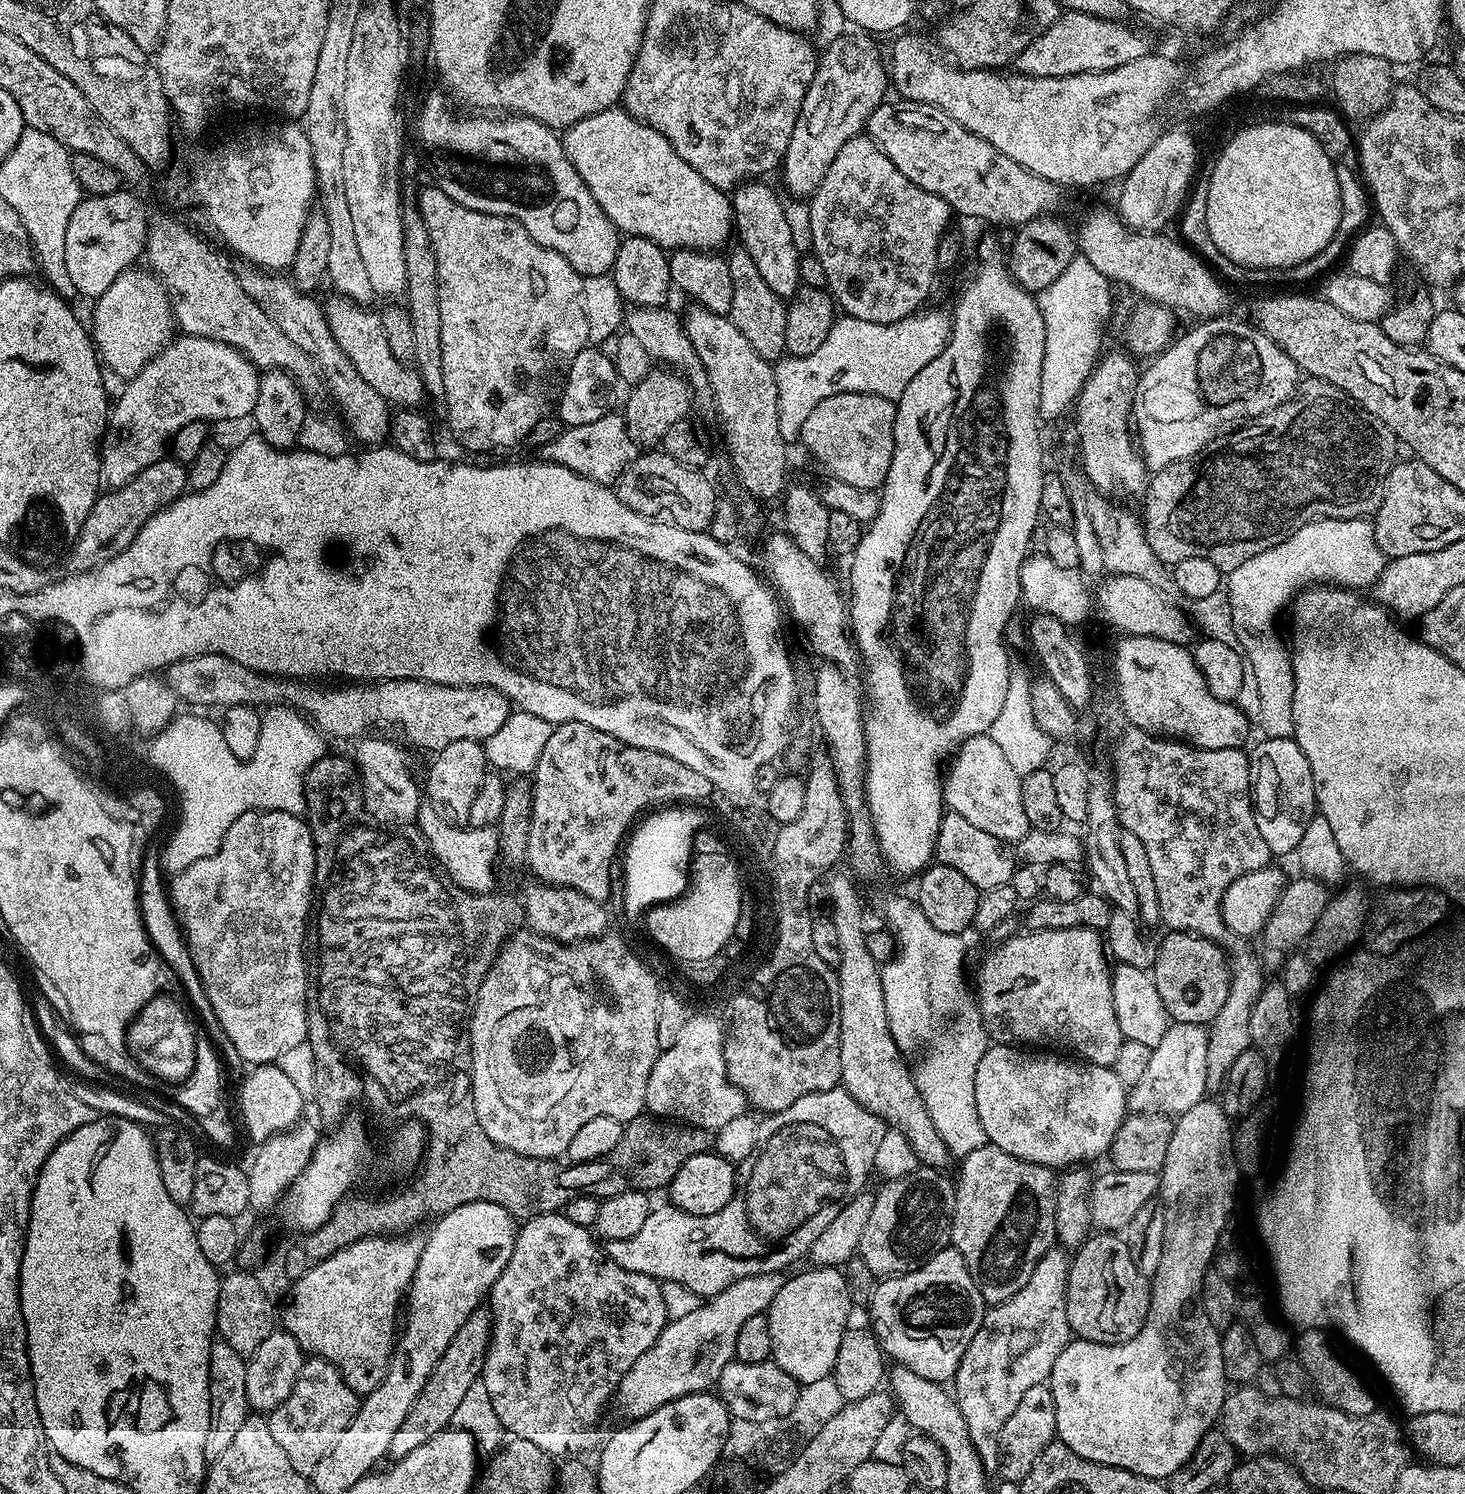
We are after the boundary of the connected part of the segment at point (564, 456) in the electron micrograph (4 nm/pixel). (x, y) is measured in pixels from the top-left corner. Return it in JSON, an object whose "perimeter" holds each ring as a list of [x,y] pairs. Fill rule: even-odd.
{"perimeter":[[[612,410],[589,425],[565,427],[554,441],[546,443],[538,452],[539,459],[549,464],[566,466],[566,470],[574,470],[574,474],[582,474],[605,486],[615,485],[637,455],[638,446],[626,430],[623,415],[616,413],[615,416]]]}

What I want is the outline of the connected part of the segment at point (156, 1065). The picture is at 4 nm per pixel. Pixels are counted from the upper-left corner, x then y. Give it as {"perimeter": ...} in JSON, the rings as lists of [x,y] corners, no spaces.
{"perimeter":[[[157,995],[143,1007],[129,1024],[128,1033],[125,1036],[127,1051],[143,1069],[150,1068],[155,1079],[158,1080],[164,1076],[182,1078],[190,1070],[198,1037],[197,1031],[194,1032],[194,1026],[181,1004],[164,995]]]}

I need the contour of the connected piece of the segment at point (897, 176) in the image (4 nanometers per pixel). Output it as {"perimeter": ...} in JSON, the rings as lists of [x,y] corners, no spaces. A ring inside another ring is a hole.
{"perimeter":[[[861,134],[850,138],[850,142],[838,150],[834,162],[830,162],[830,170],[826,170],[826,178],[822,178],[807,205],[812,239],[810,252],[822,262],[827,291],[832,293],[841,313],[859,320],[893,324],[925,307],[924,299],[931,294],[932,283],[938,277],[938,242],[954,219],[946,201],[910,182],[875,141]]]}

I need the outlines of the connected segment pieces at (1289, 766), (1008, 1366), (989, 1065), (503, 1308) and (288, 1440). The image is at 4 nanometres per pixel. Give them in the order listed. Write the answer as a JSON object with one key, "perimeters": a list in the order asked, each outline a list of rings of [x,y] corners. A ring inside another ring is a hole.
{"perimeters":[[[[1260,738],[1248,752],[1248,773],[1258,834],[1262,834],[1272,853],[1295,853],[1304,824],[1317,811],[1314,778],[1310,778],[1310,762],[1306,762],[1306,754],[1302,754],[1295,739]]],[[[1059,1246],[1049,1248],[1047,1254],[1034,1266],[1030,1278],[1026,1278],[1026,1286],[1022,1286],[1018,1294],[1006,1298],[1000,1304],[991,1305],[985,1311],[978,1326],[978,1334],[974,1334],[966,1354],[962,1354],[962,1362],[954,1377],[954,1399],[962,1410],[962,1418],[966,1418],[968,1433],[984,1464],[984,1471],[989,1474],[995,1473],[1000,1467],[999,1434],[1006,1418],[1014,1413],[1030,1386],[1043,1384],[1051,1377],[1058,1354],[1062,1354],[1069,1340],[1073,1339],[1074,1333],[1066,1318],[1064,1301],[1069,1263],[1070,1256],[1065,1249]]],[[[993,1043],[982,1054],[982,1058],[978,1062],[973,1086],[978,1118],[982,1118],[982,1130],[986,1130],[988,1143],[993,1144],[996,1148],[1006,1150],[1006,1154],[1014,1154],[1014,1158],[1022,1158],[1026,1162],[1041,1164],[1053,1170],[1064,1170],[1069,1166],[1080,1166],[1088,1162],[1084,1160],[1096,1160],[1103,1152],[1105,1155],[1111,1149],[1114,1134],[1126,1115],[1126,1086],[1118,1078],[1118,1074],[1112,1072],[1111,1067],[1089,1064],[1079,1058],[1069,1058],[1064,1054],[1053,1054],[1048,1050],[1025,1050],[1020,1046]]],[[[563,1211],[531,1216],[519,1225],[516,1241],[514,1242],[514,1254],[510,1254],[510,1262],[506,1262],[506,1270],[494,1282],[486,1304],[492,1317],[492,1337],[488,1343],[488,1349],[484,1352],[484,1370],[482,1381],[486,1386],[486,1393],[494,1404],[494,1411],[498,1414],[498,1422],[503,1431],[515,1438],[526,1438],[526,1442],[534,1442],[538,1450],[548,1453],[553,1458],[564,1458],[569,1454],[576,1454],[579,1448],[584,1448],[591,1442],[590,1435],[584,1433],[592,1423],[600,1416],[600,1411],[615,1397],[616,1388],[622,1382],[624,1375],[654,1346],[658,1334],[662,1334],[665,1324],[669,1323],[668,1312],[663,1302],[661,1281],[650,1278],[646,1274],[634,1274],[634,1270],[625,1270],[618,1266],[618,1262],[609,1260],[607,1255],[598,1245],[597,1237],[591,1231],[575,1222],[570,1222]]],[[[312,1356],[305,1359],[302,1370],[298,1374],[298,1380],[294,1382],[294,1390],[267,1417],[270,1426],[270,1434],[274,1434],[278,1446],[290,1458],[290,1466],[298,1470],[298,1474],[311,1477],[314,1466],[326,1458],[326,1450],[334,1446],[338,1434],[350,1426],[350,1422],[356,1417],[356,1411],[360,1408],[361,1397],[356,1395],[350,1386],[342,1378],[329,1360],[321,1356]]]]}

